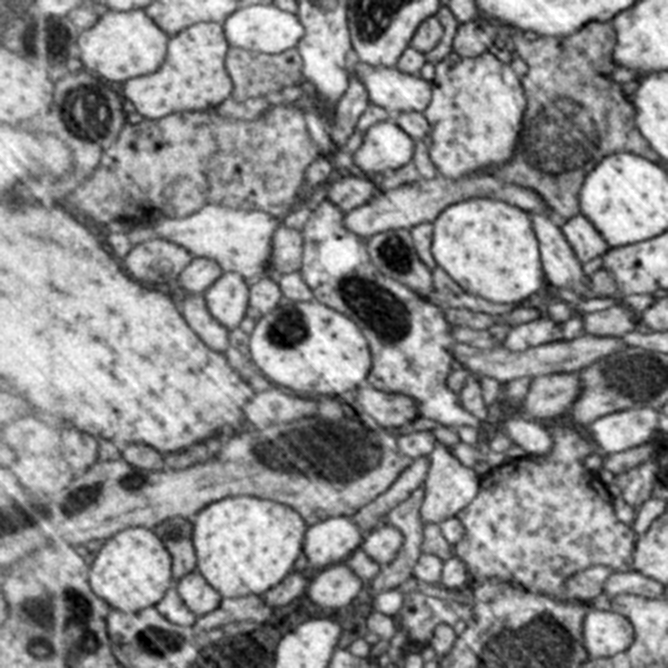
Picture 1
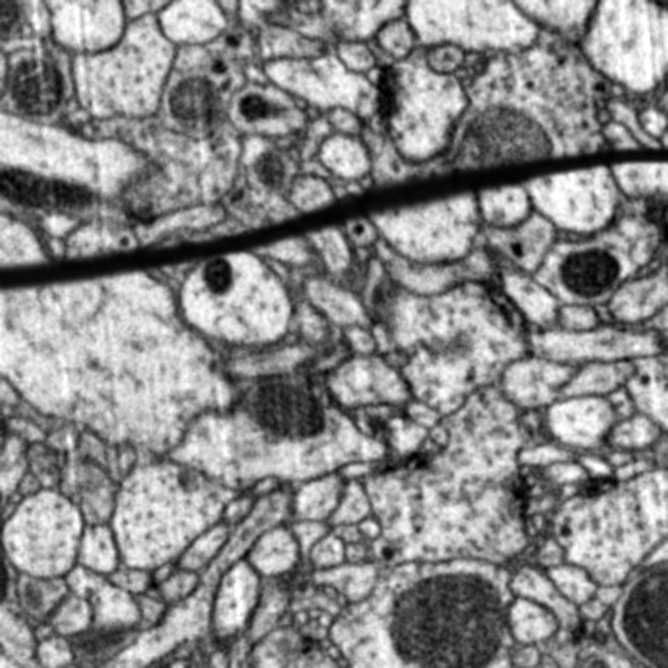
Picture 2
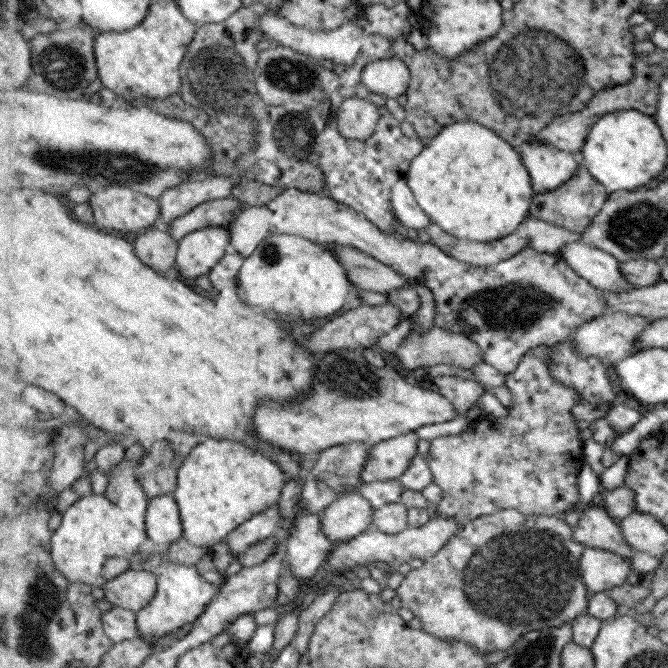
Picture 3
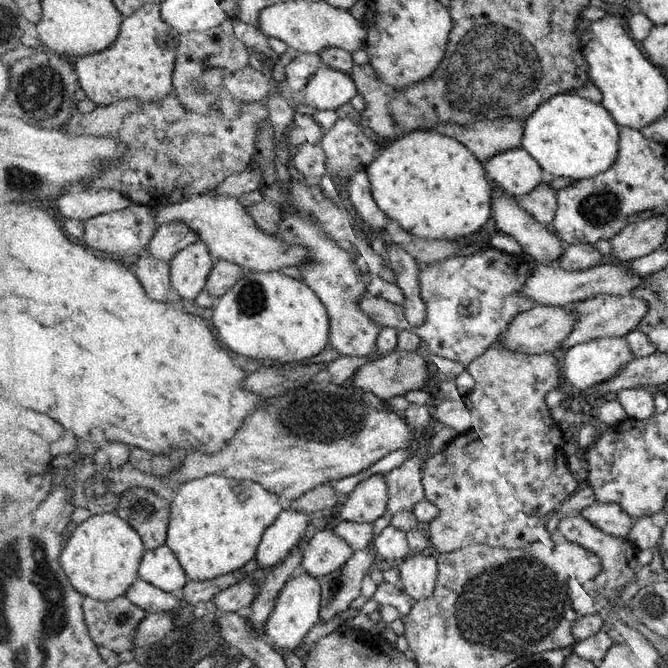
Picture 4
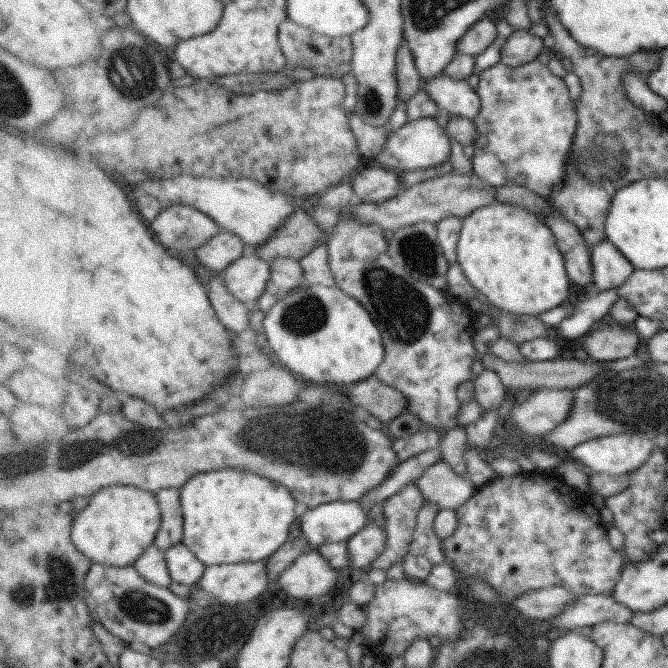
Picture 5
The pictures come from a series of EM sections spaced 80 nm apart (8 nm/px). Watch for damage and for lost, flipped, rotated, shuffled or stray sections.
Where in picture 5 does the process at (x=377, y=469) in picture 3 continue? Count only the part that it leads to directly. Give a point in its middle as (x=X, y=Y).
(x=366, y=546)

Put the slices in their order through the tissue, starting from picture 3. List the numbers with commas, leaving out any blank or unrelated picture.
3, 2, 4, 1, 5

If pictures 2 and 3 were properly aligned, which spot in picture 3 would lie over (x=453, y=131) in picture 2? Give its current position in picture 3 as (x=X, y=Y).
(x=489, y=49)

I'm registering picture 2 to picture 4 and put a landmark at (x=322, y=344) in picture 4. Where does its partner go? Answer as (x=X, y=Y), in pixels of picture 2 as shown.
(x=282, y=336)

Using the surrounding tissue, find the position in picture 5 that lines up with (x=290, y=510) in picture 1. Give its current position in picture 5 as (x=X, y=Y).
(x=284, y=491)

